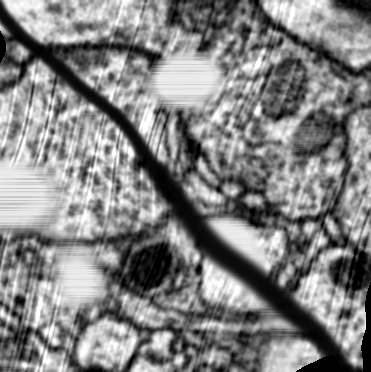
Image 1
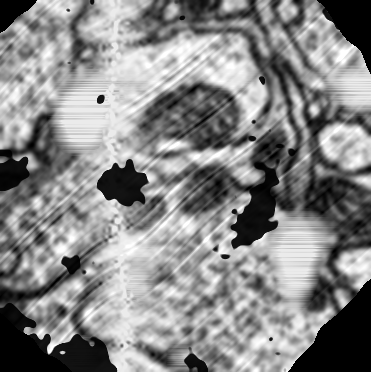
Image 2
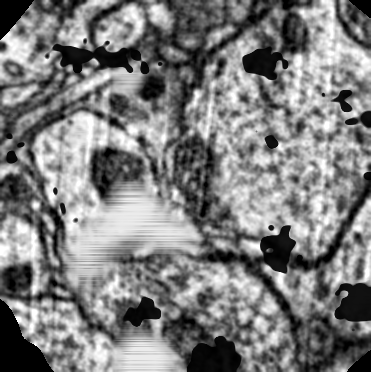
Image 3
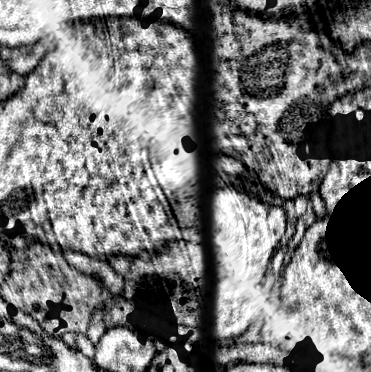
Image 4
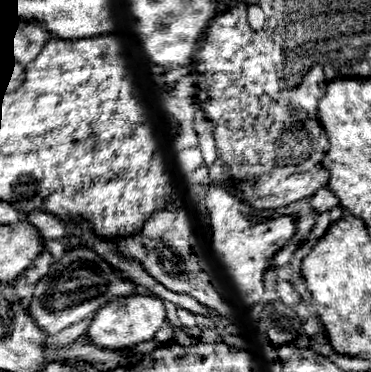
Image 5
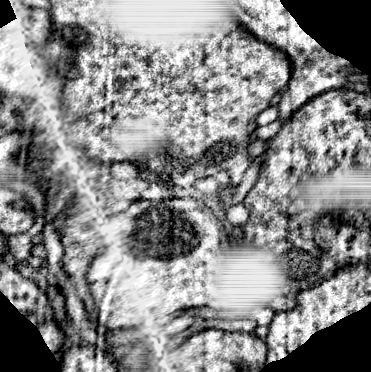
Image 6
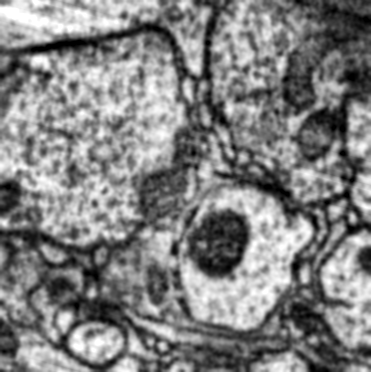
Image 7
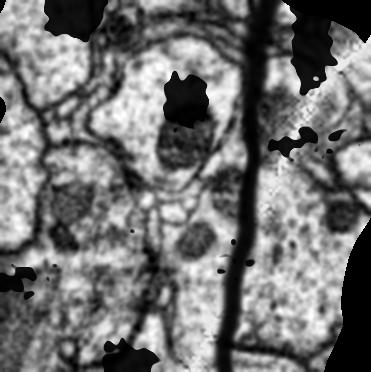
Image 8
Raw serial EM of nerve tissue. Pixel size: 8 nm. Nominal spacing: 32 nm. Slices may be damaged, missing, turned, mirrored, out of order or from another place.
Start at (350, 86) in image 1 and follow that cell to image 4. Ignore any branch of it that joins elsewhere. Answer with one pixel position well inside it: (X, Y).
(245, 85)

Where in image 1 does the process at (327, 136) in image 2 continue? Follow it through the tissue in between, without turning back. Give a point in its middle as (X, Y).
(106, 345)

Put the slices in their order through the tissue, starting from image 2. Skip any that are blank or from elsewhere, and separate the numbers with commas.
2, 5, 8, 6, 7, 3, 4, 1

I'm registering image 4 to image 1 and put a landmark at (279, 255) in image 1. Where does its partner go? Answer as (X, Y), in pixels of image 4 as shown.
(277, 233)

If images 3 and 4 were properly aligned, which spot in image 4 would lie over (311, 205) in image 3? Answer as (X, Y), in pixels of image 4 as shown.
(142, 61)

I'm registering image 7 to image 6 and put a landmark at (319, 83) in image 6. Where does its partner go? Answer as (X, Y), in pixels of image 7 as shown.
(199, 23)

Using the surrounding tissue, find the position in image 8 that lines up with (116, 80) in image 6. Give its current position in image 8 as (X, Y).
(279, 214)

